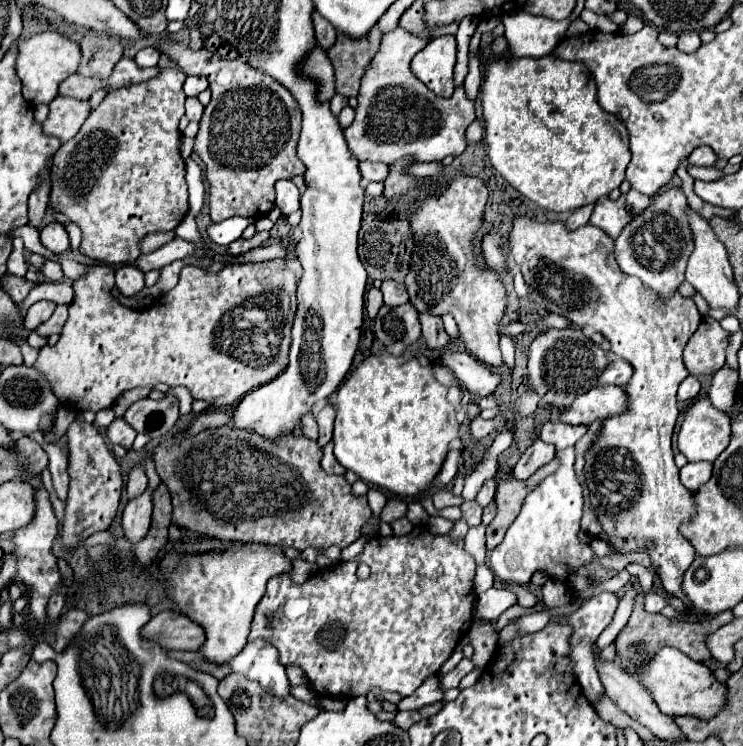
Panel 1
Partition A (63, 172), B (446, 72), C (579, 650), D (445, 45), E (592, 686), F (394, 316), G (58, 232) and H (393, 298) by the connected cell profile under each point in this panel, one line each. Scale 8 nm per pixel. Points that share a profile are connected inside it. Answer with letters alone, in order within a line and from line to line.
A
B D
C E
F
G
H

